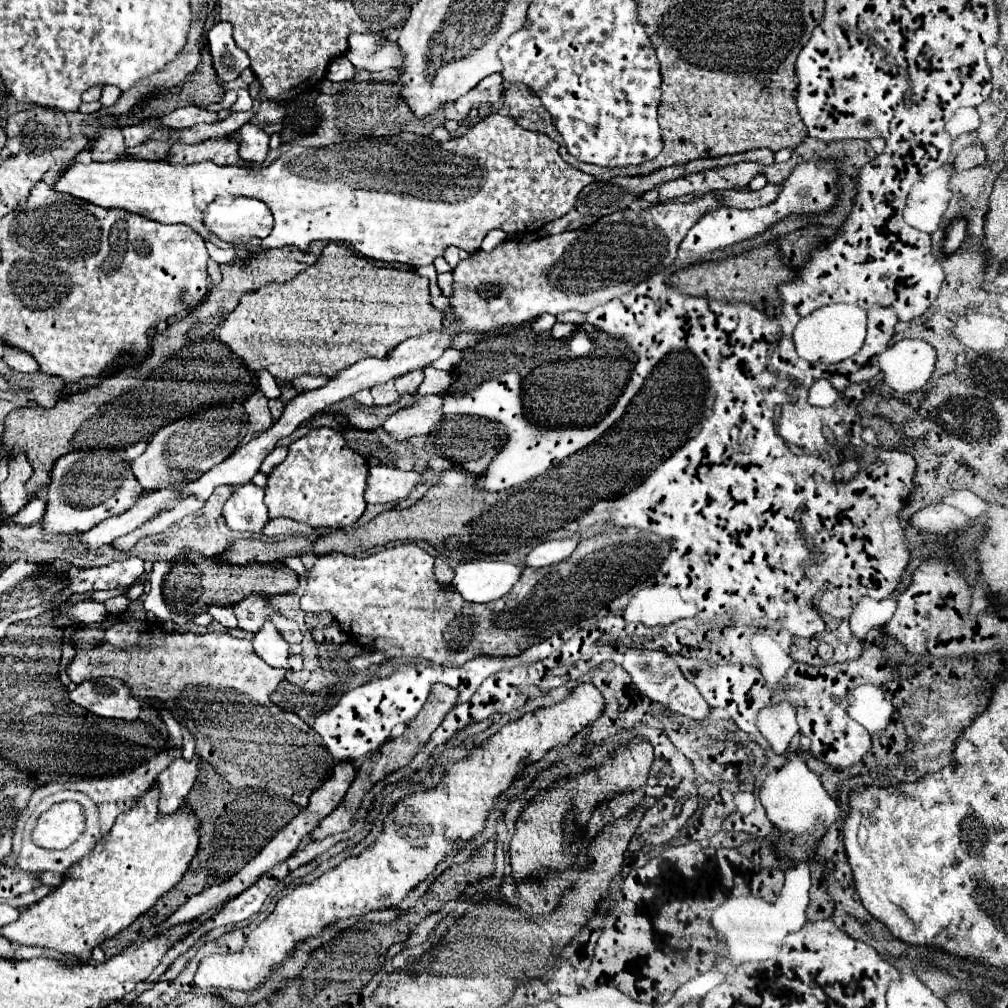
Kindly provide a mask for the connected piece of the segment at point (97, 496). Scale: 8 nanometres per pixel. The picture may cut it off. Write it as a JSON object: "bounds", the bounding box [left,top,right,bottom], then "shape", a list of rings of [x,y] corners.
{"bounds":[41,450,141,534],"shape":[[[75,450],[75,452],[69,452],[69,454],[57,458],[53,468],[51,468],[51,482],[47,486],[47,508],[45,508],[45,514],[41,518],[41,524],[43,524],[43,530],[49,532],[49,534],[77,534],[77,532],[85,532],[85,530],[93,528],[95,524],[99,524],[101,520],[105,520],[109,516],[117,516],[117,514],[129,510],[129,506],[133,506],[137,502],[137,498],[141,498],[141,488],[137,488],[137,480],[133,476],[133,472],[129,472],[129,462],[125,460],[123,450]]]}

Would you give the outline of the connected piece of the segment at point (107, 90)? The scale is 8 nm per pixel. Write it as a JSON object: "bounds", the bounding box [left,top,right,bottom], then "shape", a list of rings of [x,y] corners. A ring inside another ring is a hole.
{"bounds":[101,86,121,108],"shape":[[[103,86],[103,94],[101,94],[101,104],[107,108],[107,106],[113,106],[117,102],[117,98],[121,96],[121,90],[117,86]]]}

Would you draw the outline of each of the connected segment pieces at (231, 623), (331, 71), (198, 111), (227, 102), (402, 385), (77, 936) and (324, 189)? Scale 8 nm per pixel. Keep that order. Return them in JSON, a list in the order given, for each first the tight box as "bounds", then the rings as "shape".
[{"bounds":[207,606,237,628],"shape":[[[211,606],[207,608],[207,612],[211,614],[213,620],[217,620],[219,624],[223,624],[225,628],[237,628],[237,618],[233,614],[233,610],[229,606]]]},{"bounds":[325,56,355,82],"shape":[[[337,56],[331,60],[331,66],[327,68],[325,78],[331,82],[345,82],[345,80],[353,78],[353,72],[355,72],[355,68],[351,66],[351,62],[345,56]]]},{"bounds":[149,106,217,130],"shape":[[[187,106],[187,108],[173,110],[171,114],[165,114],[159,118],[149,118],[149,120],[179,130],[179,128],[191,128],[191,126],[201,124],[201,122],[217,122],[217,114],[207,112],[203,108],[197,108],[197,106]]]},{"bounds":[205,90,237,110],"shape":[[[225,90],[223,94],[223,100],[217,102],[217,104],[211,104],[211,106],[205,106],[207,110],[221,110],[221,108],[229,108],[231,104],[234,104],[237,100],[237,92],[234,90]]]},{"bounds":[395,370,425,394],"shape":[[[417,370],[413,374],[405,374],[405,376],[395,380],[395,390],[399,394],[413,394],[413,392],[417,392],[419,384],[423,382],[423,378],[425,378],[425,374],[421,370]]]},{"bounds":[1,788,199,960],"shape":[[[151,788],[129,812],[117,816],[111,832],[103,840],[99,840],[89,856],[71,866],[71,870],[65,874],[63,884],[55,888],[55,892],[47,894],[37,904],[21,910],[19,920],[7,924],[1,934],[19,946],[45,946],[63,952],[67,958],[91,960],[91,950],[95,946],[133,924],[135,918],[145,914],[159,896],[169,892],[183,878],[191,858],[197,852],[197,844],[199,824],[193,820],[193,812],[185,812],[185,808],[179,808],[175,816],[157,816],[157,792],[153,792]]]},{"bounds":[55,114,593,266],"shape":[[[489,114],[473,128],[447,142],[435,142],[421,134],[397,134],[387,138],[367,138],[357,142],[341,142],[325,148],[303,148],[293,146],[279,156],[271,166],[219,166],[213,162],[199,164],[169,164],[165,160],[113,160],[113,162],[91,162],[71,164],[61,178],[55,182],[59,194],[69,194],[101,208],[121,208],[143,218],[191,226],[203,240],[211,240],[217,246],[225,246],[213,232],[203,224],[205,208],[217,196],[245,196],[265,202],[273,214],[273,230],[267,238],[259,240],[263,248],[283,248],[289,244],[307,248],[313,240],[327,240],[351,246],[357,254],[383,260],[401,262],[411,266],[433,264],[437,256],[449,246],[477,252],[483,238],[499,228],[507,234],[513,232],[537,232],[547,222],[565,216],[577,194],[593,182],[593,176],[573,168],[559,156],[559,144],[545,134],[521,128],[511,116]]]}]

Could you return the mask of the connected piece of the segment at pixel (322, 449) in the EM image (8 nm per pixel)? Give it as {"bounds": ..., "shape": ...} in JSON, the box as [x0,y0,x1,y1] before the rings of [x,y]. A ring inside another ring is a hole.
{"bounds":[265,428,367,528],"shape":[[[313,428],[303,438],[289,446],[287,458],[269,474],[269,486],[265,490],[265,506],[269,508],[269,518],[291,518],[305,522],[313,528],[345,528],[355,524],[365,512],[363,492],[367,486],[367,460],[353,452],[341,432],[331,428]]]}

